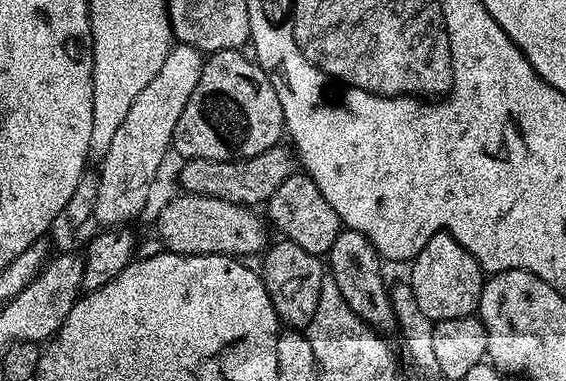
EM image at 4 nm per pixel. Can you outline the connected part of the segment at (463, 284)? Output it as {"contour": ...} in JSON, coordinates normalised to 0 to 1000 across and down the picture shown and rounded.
{"contour":[[[770,609],[740,656],[740,667],[726,685],[719,743],[730,753],[733,793],[740,793],[740,814],[754,824],[761,843],[788,840],[790,835],[818,835],[841,822],[850,795],[850,756],[860,732],[852,714],[846,688],[793,609]]]}

